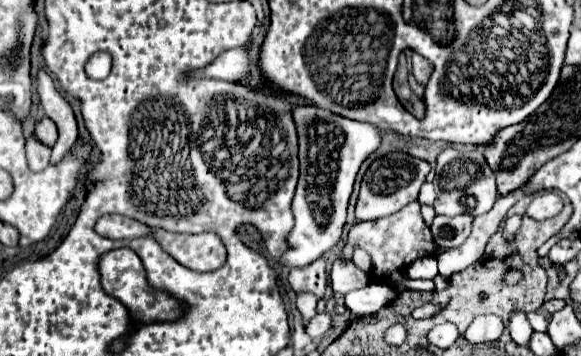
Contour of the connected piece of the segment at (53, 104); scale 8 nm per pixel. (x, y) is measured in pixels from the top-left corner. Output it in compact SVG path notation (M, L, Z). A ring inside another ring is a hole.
M44 69L38 71L36 81L38 81L38 95L42 99L42 107L44 107L46 115L56 123L58 133L60 133L60 137L52 149L52 163L56 163L76 143L78 125L70 103L54 89L50 75Z

